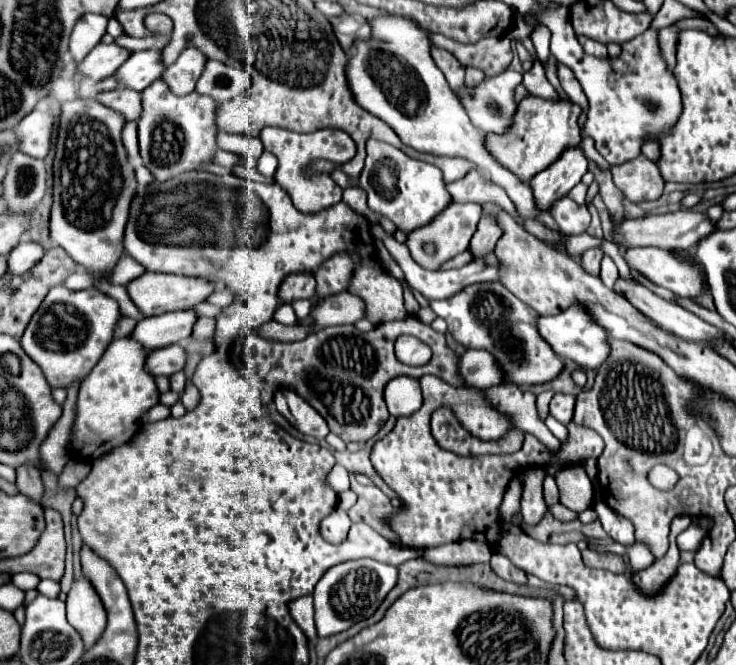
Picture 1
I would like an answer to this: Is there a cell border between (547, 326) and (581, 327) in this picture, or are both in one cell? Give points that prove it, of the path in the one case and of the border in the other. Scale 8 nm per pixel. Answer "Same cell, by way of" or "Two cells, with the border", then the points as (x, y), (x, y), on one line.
Same cell, by way of (576, 326)

